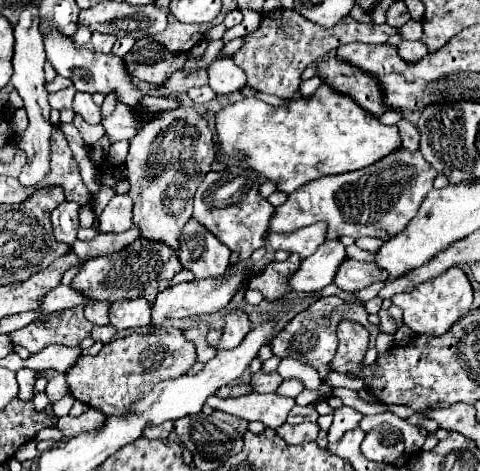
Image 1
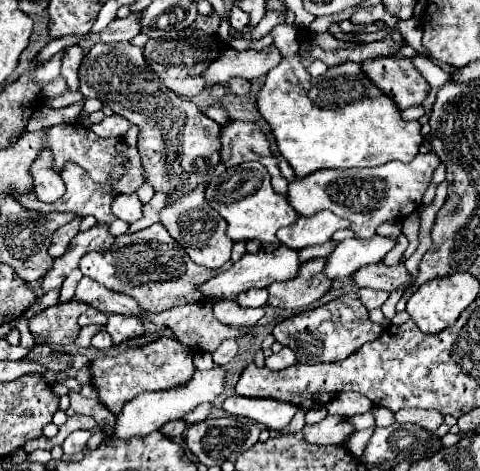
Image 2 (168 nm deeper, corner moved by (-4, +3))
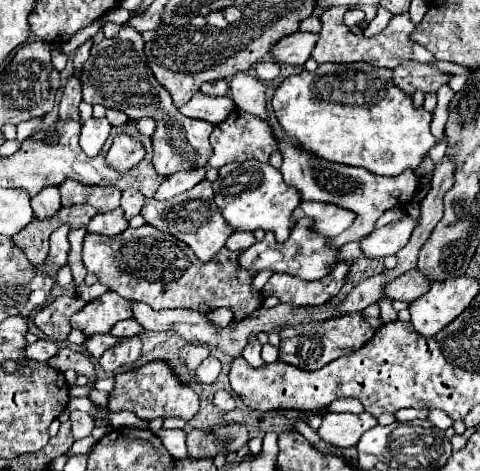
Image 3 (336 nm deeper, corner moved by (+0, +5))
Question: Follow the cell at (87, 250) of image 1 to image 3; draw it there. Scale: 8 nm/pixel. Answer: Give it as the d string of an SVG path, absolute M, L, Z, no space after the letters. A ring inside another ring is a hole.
M191 169L191 171L179 171L171 177L165 177L159 191L155 193L155 199L171 199L191 187L195 187L205 177L205 169Z

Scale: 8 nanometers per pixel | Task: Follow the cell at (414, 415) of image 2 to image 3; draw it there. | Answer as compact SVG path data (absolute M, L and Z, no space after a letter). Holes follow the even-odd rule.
M431 409L429 415L427 415L427 421L431 421L435 427L439 427L439 429L443 429L443 431L453 425L453 419L451 419L447 413L439 411L439 409Z

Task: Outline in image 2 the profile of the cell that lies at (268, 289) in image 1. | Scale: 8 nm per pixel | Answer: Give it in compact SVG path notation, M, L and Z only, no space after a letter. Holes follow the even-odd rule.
M313 259L301 265L299 277L289 281L277 281L267 287L269 305L279 309L301 309L321 299L333 285L333 281L323 273L325 259Z

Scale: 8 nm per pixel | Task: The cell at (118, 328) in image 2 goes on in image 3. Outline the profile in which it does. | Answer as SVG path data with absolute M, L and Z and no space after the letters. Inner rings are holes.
M133 335L133 337L121 337L113 347L109 347L99 363L105 371L117 371L121 365L135 361L141 355L141 337Z

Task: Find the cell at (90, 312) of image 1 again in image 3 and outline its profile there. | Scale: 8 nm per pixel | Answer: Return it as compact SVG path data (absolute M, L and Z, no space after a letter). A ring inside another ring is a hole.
M107 291L99 299L87 303L79 313L75 313L71 317L71 327L83 331L89 337L95 333L109 333L111 327L121 319L131 319L127 299L121 299L121 295L115 291Z

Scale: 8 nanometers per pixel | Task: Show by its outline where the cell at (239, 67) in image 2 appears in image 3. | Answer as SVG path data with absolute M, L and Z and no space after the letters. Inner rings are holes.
M293 33L283 37L279 43L273 45L269 55L277 63L287 63L287 65L303 65L311 57L311 47L315 45L317 33Z

